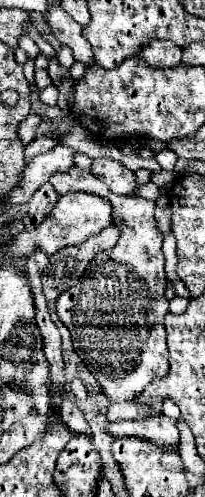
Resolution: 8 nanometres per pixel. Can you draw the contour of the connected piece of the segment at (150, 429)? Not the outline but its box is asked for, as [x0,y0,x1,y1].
[104,417,179,450]

